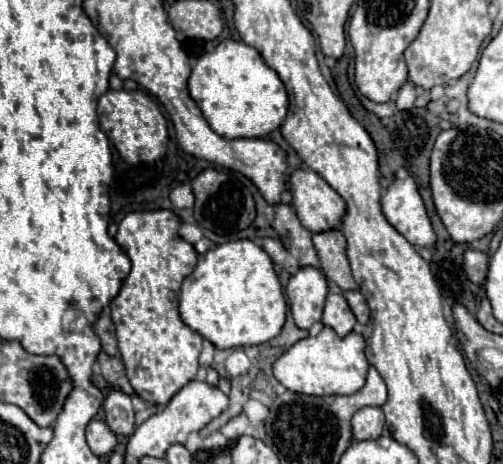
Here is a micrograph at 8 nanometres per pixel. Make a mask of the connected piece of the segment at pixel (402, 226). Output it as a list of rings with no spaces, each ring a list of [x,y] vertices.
[[[393,180],[381,198],[383,214],[389,224],[413,246],[435,246],[435,232],[415,180]]]

